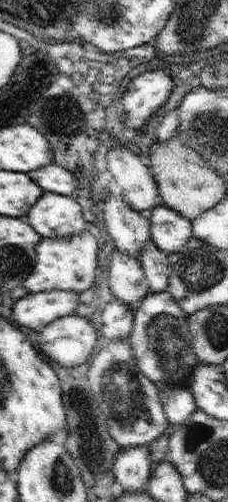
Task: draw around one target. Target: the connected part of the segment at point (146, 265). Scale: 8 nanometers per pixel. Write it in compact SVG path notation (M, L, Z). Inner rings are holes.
M149 240L137 258L144 269L144 276L147 278L150 292L163 293L167 291L171 269L168 255Z

